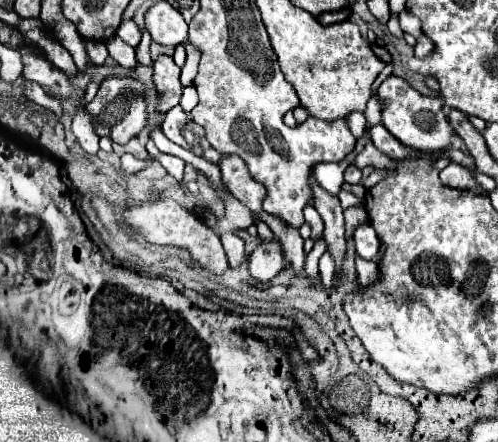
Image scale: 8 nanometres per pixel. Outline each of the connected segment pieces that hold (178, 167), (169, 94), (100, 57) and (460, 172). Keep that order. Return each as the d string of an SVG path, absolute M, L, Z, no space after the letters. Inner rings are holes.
M151 139L147 142L146 149L178 182L182 180L185 165L180 158L162 153Z
M162 55L158 61L154 61L152 83L160 93L156 113L166 113L174 105L178 105L182 95L182 83L180 83L180 67L172 61L172 57Z
M84 41L84 43L91 61L97 66L103 65L109 55L106 45L95 41Z
M450 163L446 169L440 171L440 179L442 183L450 185L450 187L458 187L458 189L466 189L466 191L474 191L474 193L482 193L480 185L474 181L472 173L468 169L464 169L458 163Z

